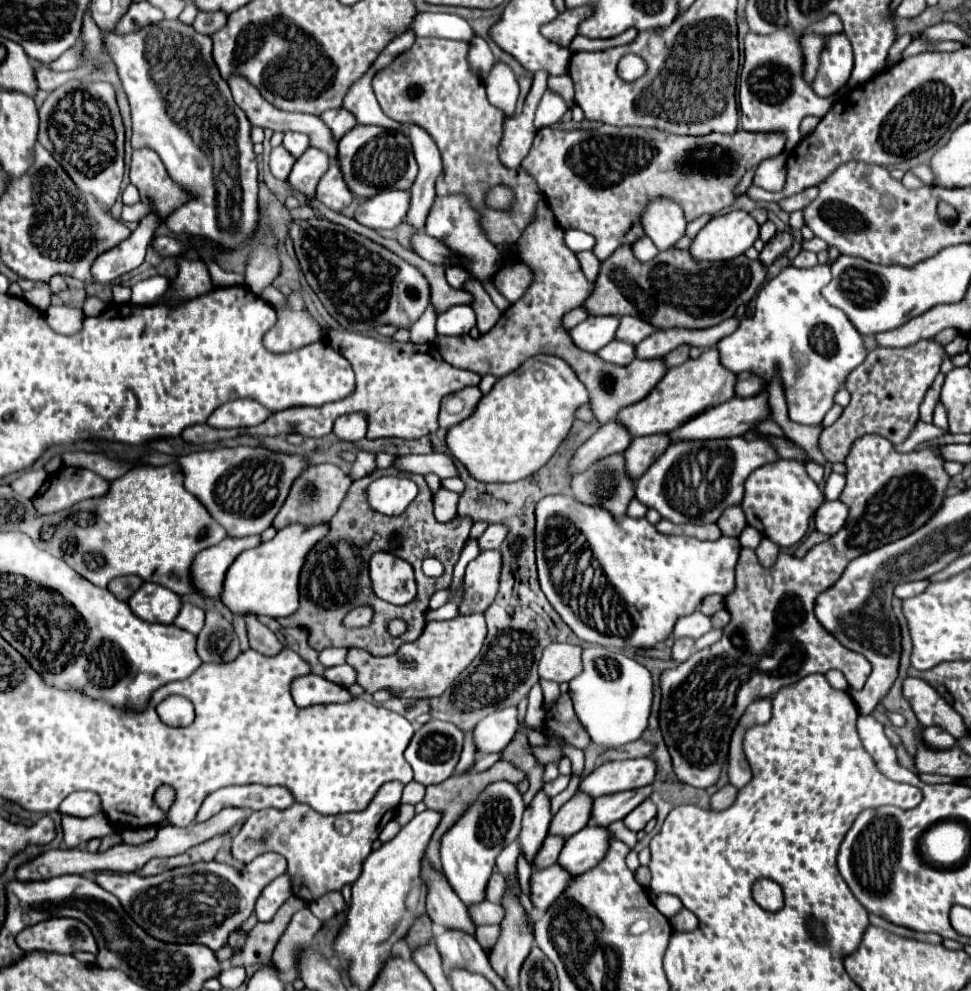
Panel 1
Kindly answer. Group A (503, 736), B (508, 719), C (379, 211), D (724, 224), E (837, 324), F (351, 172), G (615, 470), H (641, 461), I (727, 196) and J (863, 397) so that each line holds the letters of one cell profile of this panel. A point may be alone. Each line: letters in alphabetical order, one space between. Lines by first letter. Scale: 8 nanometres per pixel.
A B
C
D
E
F
G
H
I
J

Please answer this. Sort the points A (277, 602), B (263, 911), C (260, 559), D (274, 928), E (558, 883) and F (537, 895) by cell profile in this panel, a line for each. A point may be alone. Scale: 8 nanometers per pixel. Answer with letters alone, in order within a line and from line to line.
A C
B
D
E F

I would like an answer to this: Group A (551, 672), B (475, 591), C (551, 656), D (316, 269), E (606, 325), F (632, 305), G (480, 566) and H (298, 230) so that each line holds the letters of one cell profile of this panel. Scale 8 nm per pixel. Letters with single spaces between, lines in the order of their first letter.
A C
B G
D H
E
F

